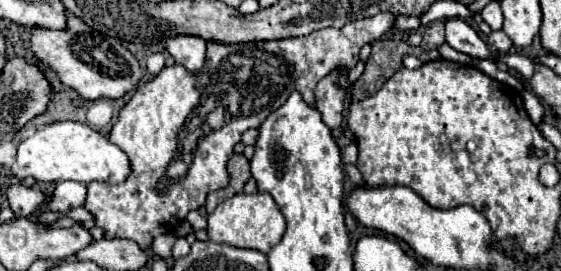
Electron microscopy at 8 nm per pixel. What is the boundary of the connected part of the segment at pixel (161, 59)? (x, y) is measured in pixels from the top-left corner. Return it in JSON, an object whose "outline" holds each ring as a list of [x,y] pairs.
{"outline":[[[162,52],[152,54],[152,56],[148,58],[148,72],[150,72],[152,76],[156,76],[156,74],[164,68],[164,62],[166,62],[166,56],[164,56]]]}

